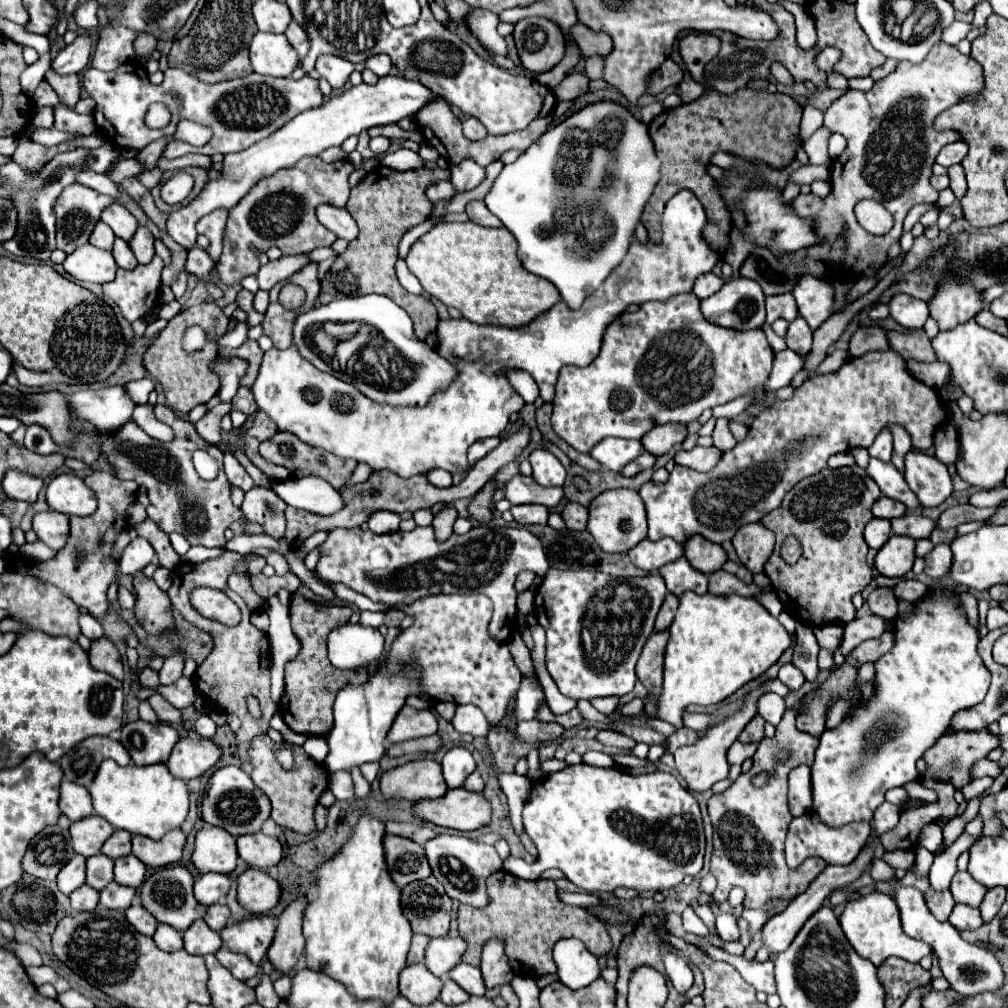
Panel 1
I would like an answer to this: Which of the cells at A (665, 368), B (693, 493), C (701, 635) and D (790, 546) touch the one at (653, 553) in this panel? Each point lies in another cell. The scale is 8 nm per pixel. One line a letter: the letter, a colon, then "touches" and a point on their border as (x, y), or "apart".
A: apart
B: touches (663, 538)
C: apart
D: apart

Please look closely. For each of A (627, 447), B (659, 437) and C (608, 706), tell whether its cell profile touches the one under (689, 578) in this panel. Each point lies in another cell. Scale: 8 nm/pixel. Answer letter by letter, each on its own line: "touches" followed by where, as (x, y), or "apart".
A: apart
B: apart
C: apart

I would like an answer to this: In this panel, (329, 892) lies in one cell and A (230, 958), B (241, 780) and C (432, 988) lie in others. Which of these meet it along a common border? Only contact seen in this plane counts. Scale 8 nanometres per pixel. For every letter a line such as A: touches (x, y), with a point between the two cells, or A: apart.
A: apart
B: apart
C: touches (398, 979)

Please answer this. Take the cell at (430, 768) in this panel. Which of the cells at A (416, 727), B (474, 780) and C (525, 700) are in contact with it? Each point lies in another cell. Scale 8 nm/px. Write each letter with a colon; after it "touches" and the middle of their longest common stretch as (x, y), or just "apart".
A: apart
B: apart
C: apart

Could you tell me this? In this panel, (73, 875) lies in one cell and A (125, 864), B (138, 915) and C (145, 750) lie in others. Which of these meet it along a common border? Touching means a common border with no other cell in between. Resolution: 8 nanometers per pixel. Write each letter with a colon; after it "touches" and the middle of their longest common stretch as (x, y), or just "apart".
A: apart
B: apart
C: apart

